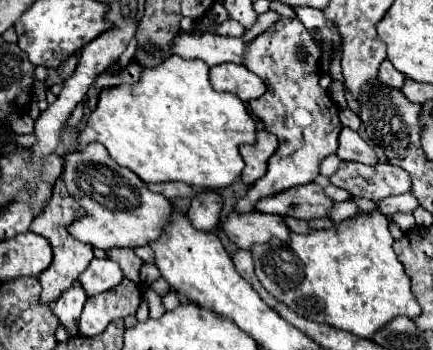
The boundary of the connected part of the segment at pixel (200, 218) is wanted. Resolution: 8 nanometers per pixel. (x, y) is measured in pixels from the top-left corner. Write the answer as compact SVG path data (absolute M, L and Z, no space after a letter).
M201 192L191 200L187 216L197 230L215 232L221 208L223 208L223 198L217 192Z

